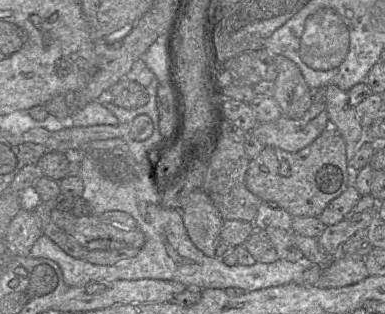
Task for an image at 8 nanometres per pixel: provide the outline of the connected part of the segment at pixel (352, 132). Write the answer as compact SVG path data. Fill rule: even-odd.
M336 85L326 87L326 109L329 124L345 140L346 158L349 163L360 144L365 140L365 129L357 119L355 107L350 104L348 93Z

